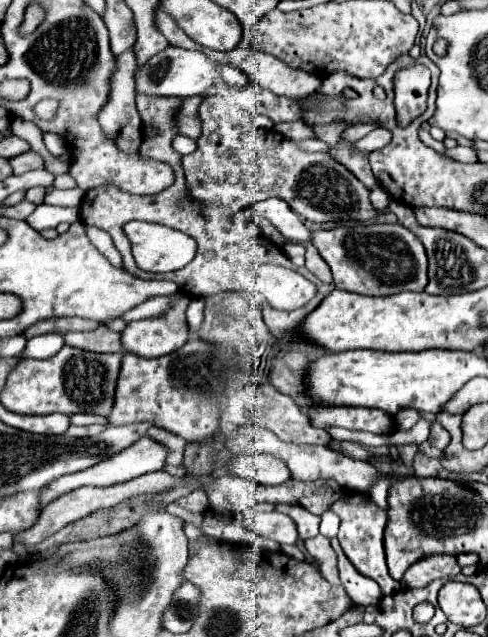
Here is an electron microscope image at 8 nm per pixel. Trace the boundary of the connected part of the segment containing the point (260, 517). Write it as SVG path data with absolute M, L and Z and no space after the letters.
M262 503L247 505L245 510L234 512L231 517L233 520L240 520L239 522L245 524L245 528L251 530L253 534L269 534L269 538L279 544L295 544L297 542L295 522L281 512L255 512L260 505L262 506Z

